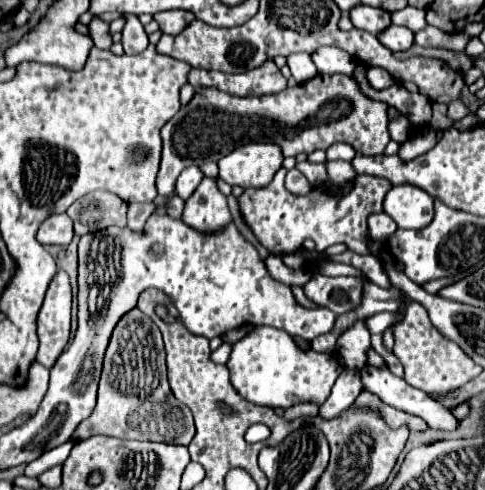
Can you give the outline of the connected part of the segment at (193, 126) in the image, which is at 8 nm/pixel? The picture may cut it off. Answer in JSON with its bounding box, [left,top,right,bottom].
[157,74,389,196]

